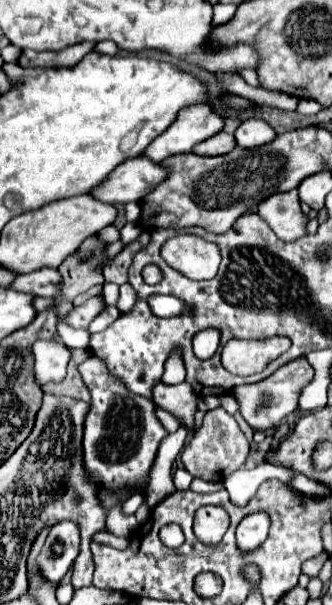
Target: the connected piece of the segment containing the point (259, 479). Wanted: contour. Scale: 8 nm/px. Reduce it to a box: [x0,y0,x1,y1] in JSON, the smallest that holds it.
[222,461,292,506]

